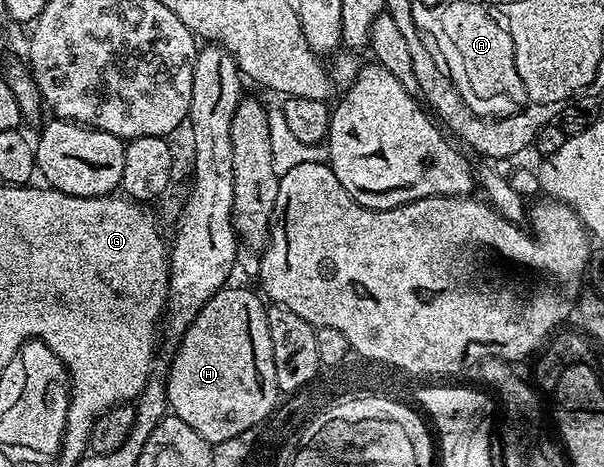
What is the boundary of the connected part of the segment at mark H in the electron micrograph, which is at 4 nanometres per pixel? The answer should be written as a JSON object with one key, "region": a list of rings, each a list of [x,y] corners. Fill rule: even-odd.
{"region":[[[228,286],[213,294],[213,298],[205,302],[201,314],[193,318],[180,338],[174,349],[175,357],[171,360],[171,373],[165,376],[168,409],[174,416],[181,418],[185,426],[193,426],[193,430],[197,430],[197,434],[201,434],[201,438],[212,446],[236,438],[239,431],[254,425],[255,420],[260,420],[264,412],[273,410],[279,402],[273,343],[270,341],[267,321],[268,305],[261,299],[260,293],[256,292]]]}

